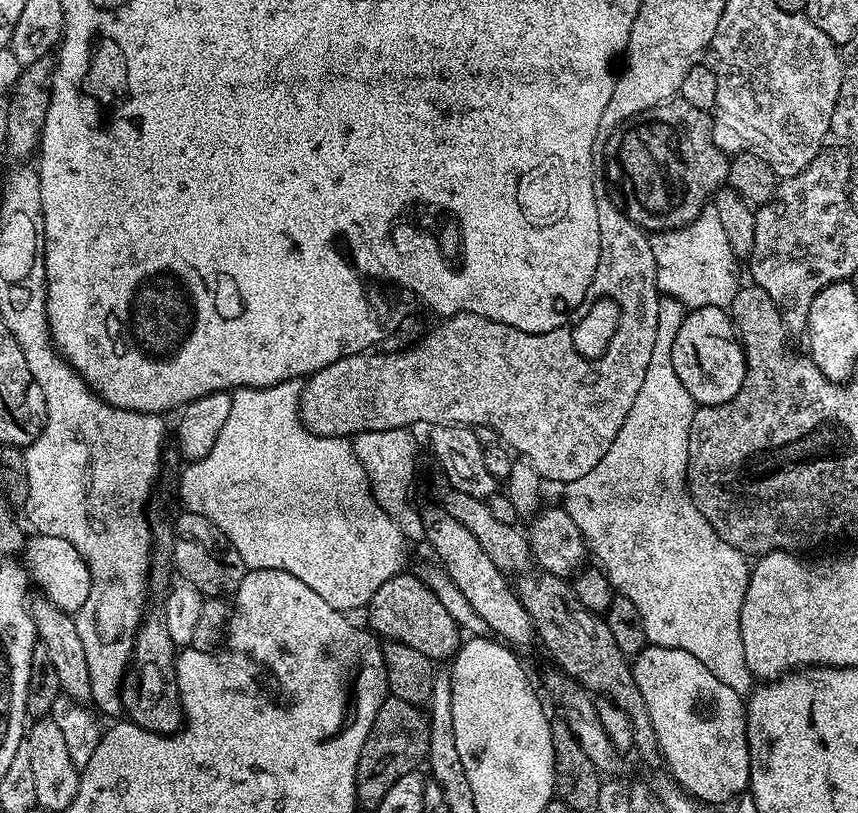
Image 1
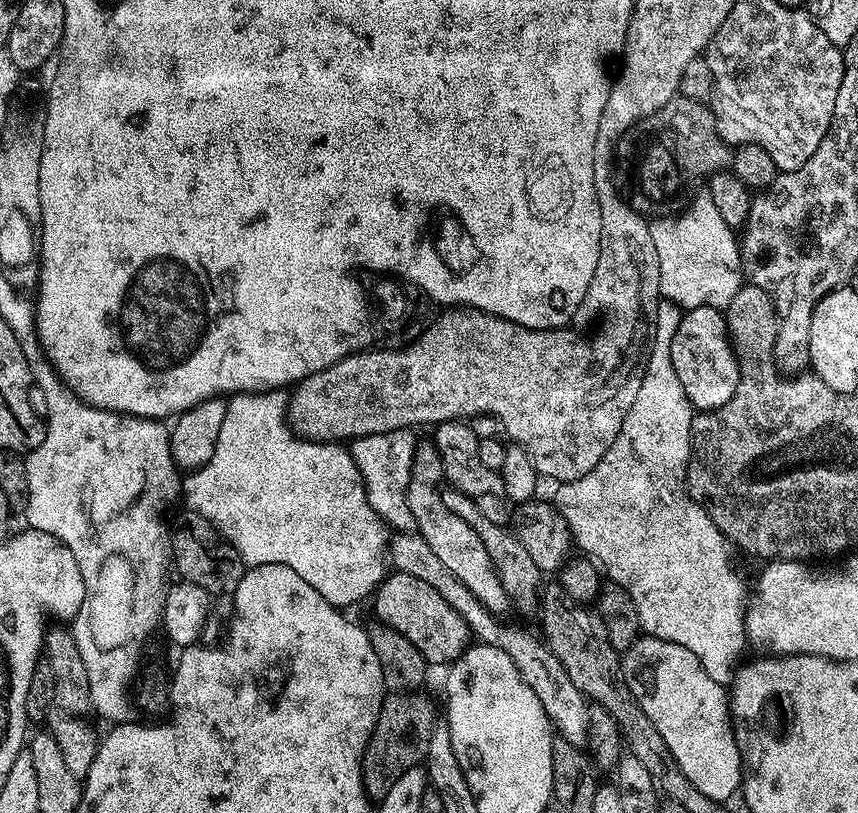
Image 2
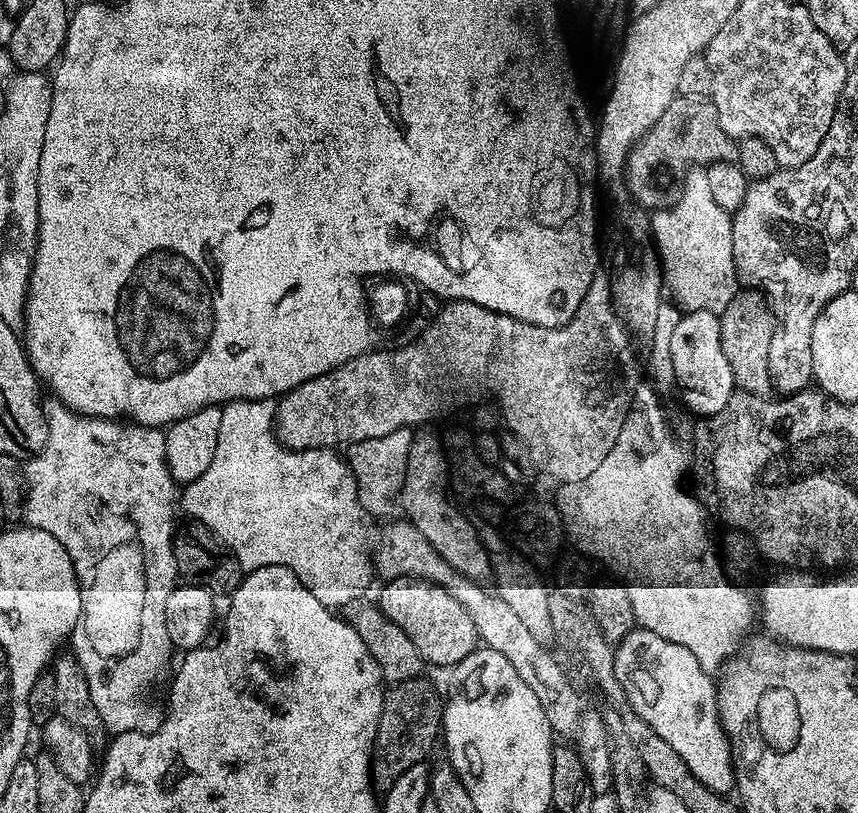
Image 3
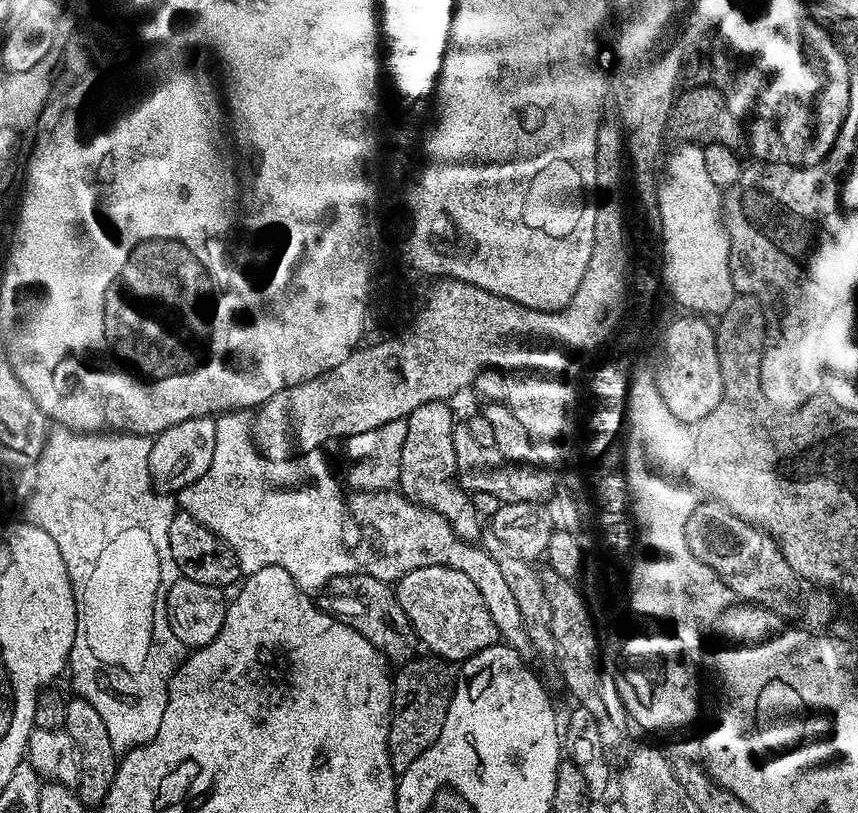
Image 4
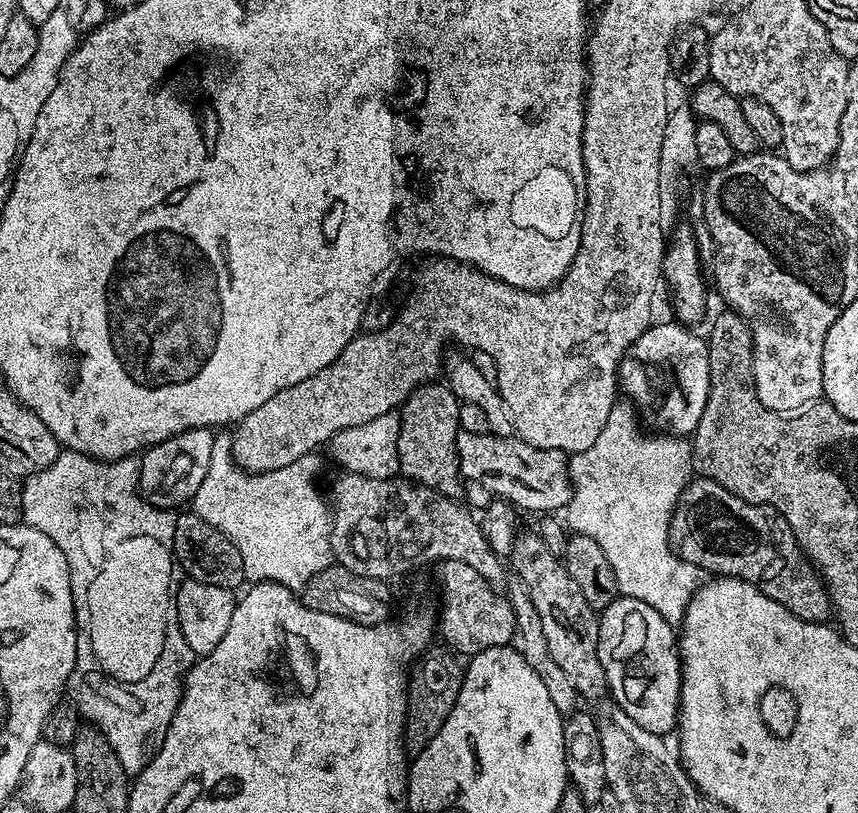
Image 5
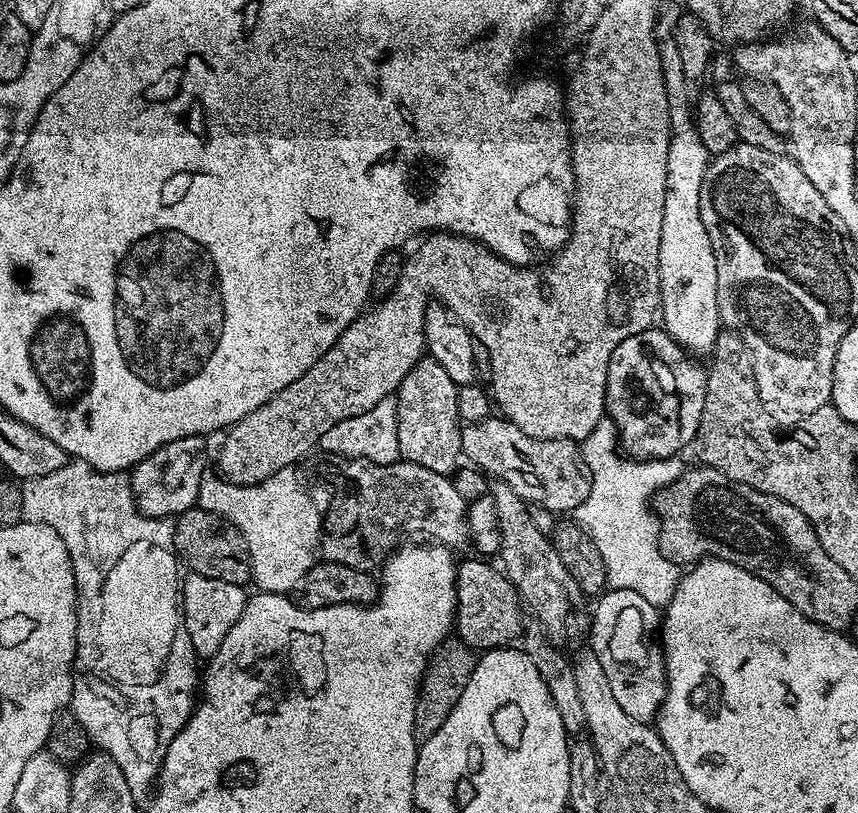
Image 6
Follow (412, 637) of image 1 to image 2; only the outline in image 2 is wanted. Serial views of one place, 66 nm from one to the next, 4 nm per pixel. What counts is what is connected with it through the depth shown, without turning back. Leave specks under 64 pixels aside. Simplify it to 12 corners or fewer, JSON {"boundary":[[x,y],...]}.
{"boundary":[[393,571],[374,593],[385,629],[429,665],[469,647],[468,623],[422,578]]}

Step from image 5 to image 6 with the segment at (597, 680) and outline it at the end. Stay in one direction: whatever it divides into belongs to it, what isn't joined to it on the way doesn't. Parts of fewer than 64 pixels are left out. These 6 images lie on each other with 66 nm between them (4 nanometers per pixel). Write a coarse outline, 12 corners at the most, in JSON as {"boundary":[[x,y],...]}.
{"boundary":[[491,481],[498,560],[557,645],[585,639],[589,601],[528,501]]}

